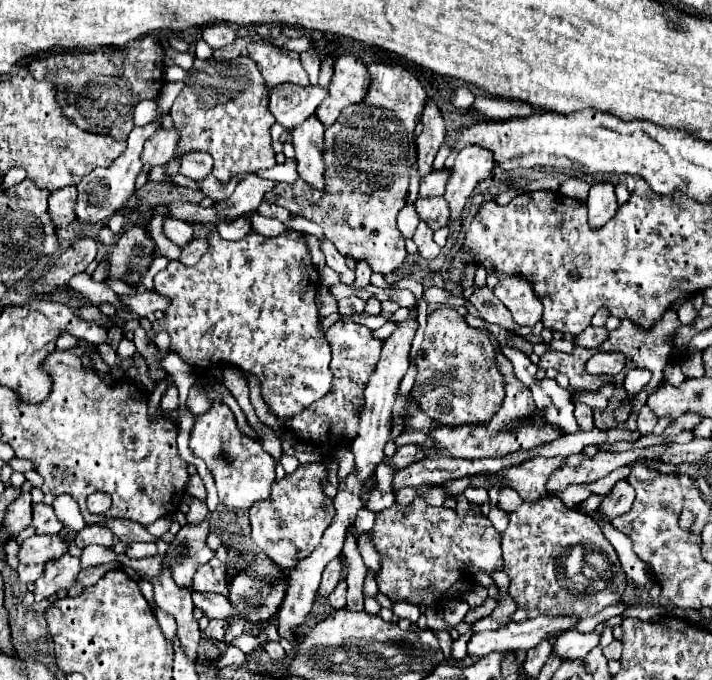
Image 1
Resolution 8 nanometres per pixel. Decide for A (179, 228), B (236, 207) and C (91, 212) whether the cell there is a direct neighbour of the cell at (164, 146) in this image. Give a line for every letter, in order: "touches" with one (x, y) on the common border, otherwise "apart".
A: apart
B: apart
C: touches (144, 142)

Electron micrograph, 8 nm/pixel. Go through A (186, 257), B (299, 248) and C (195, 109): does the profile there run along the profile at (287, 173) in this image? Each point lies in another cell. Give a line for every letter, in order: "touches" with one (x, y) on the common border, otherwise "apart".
A: apart
B: apart
C: touches (264, 168)

